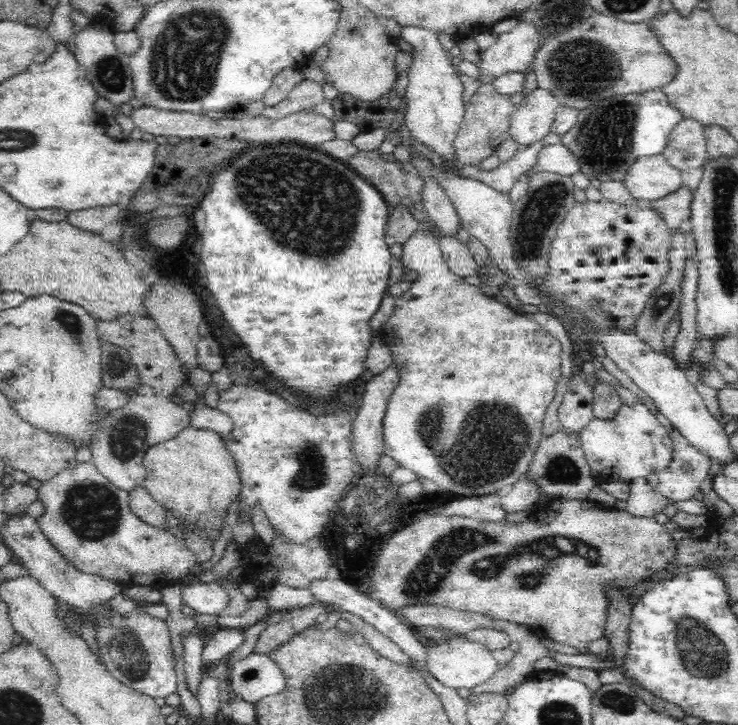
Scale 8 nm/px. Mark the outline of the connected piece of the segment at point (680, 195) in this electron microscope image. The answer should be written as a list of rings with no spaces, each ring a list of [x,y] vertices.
[[[681,184],[674,192],[669,192],[662,198],[648,202],[664,215],[668,227],[678,228],[678,225],[691,216],[692,188]]]

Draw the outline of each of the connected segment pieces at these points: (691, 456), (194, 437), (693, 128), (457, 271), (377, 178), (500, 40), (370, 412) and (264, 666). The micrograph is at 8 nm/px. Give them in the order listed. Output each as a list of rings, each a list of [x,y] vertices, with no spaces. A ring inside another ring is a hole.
[[[675,429],[671,430],[670,437],[674,445],[674,458],[668,468],[657,473],[657,489],[665,497],[682,502],[698,494],[699,484],[707,475],[711,462]]]
[[[191,424],[181,428],[168,440],[150,446],[145,452],[143,465],[146,469],[144,487],[176,516],[199,521],[200,525],[220,524],[217,518],[224,518],[228,504],[241,494],[241,480],[231,452],[226,448],[223,438],[210,429],[194,428]]]
[[[684,117],[668,135],[661,152],[667,163],[679,171],[700,168],[707,159],[704,124],[692,117]]]
[[[438,238],[446,269],[460,278],[473,276],[477,269],[476,260],[470,249],[456,239]]]
[[[359,150],[347,164],[374,185],[390,207],[398,203],[410,206],[420,201],[425,182],[416,166],[410,160],[406,163],[385,161],[380,154],[379,150]]]
[[[519,19],[509,32],[496,34],[495,43],[481,54],[481,80],[490,82],[492,77],[508,72],[526,74],[543,40],[538,23]]]
[[[394,363],[373,375],[366,384],[366,391],[364,392],[361,408],[357,414],[354,415],[354,420],[352,420],[353,426],[351,428],[351,434],[353,436],[352,449],[363,468],[370,470],[377,468],[376,462],[378,462],[378,458],[380,458],[380,454],[383,452],[383,420],[384,417],[386,417],[390,396],[392,396],[398,382],[400,382],[400,374],[402,374],[400,365]]]
[[[251,653],[235,662],[230,680],[238,698],[256,705],[262,697],[284,692],[288,677],[274,655]]]

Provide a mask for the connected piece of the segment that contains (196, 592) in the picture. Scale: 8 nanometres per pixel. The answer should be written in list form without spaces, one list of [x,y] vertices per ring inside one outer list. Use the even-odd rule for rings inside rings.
[[[200,580],[182,587],[181,597],[184,606],[189,606],[191,611],[200,614],[215,615],[225,612],[225,604],[228,602],[228,595],[218,582],[208,584]]]

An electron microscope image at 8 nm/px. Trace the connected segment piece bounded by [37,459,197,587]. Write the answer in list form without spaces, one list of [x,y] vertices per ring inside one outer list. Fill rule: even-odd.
[[[93,459],[77,462],[72,468],[61,468],[54,476],[41,480],[37,500],[42,502],[44,512],[37,518],[44,535],[56,548],[80,570],[112,579],[121,585],[153,585],[162,587],[182,579],[196,564],[196,556],[188,551],[180,538],[158,525],[148,523],[132,512],[128,491],[100,474]]]

